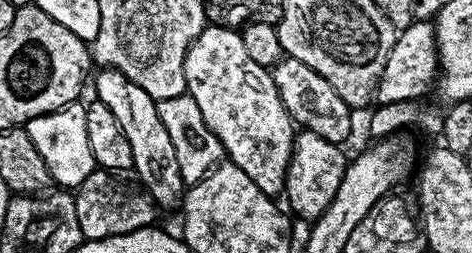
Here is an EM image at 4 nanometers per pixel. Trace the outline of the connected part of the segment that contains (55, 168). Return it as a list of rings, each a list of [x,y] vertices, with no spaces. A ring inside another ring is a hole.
[[[74,102],[54,112],[31,118],[23,125],[25,133],[35,142],[35,150],[39,150],[39,158],[47,162],[49,179],[54,185],[65,190],[77,190],[82,183],[88,181],[97,168],[95,158],[91,154],[91,145],[87,139],[87,114],[85,104]]]

